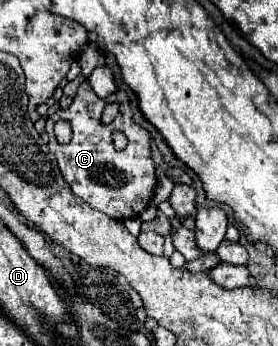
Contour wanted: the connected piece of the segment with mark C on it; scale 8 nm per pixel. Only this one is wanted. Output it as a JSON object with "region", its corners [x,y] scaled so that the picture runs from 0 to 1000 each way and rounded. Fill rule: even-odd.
{"region":[[[295,237],[266,277],[266,295],[237,318],[216,312],[187,335],[173,335],[165,382],[180,387],[173,428],[201,451],[216,497],[252,532],[259,555],[309,590],[324,590],[338,607],[417,636],[453,636],[475,624],[504,624],[504,613],[532,601],[561,538],[561,480],[547,462],[540,382],[482,353],[468,283],[446,260],[424,260],[424,295],[432,295],[424,341],[396,358],[374,358],[367,318],[388,301],[388,289],[345,277],[324,243]],[[209,347],[245,347],[259,358],[266,393],[245,416],[216,416],[194,393],[194,358]],[[410,376],[439,376],[460,399],[460,422],[439,439],[410,434],[403,422]]]}

